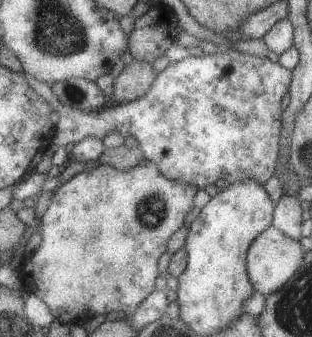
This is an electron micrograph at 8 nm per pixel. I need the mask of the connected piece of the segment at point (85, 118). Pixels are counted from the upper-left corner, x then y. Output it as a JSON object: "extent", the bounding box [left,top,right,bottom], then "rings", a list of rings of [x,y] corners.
{"extent":[25,48,291,189],"rings":[[[220,48],[215,53],[204,53],[201,57],[189,56],[177,63],[169,62],[163,71],[155,74],[149,91],[137,101],[124,104],[108,103],[97,111],[81,111],[63,107],[55,99],[51,86],[35,81],[25,75],[29,87],[59,115],[52,143],[70,148],[85,137],[103,139],[109,132],[117,132],[123,138],[134,137],[142,157],[151,161],[157,171],[171,181],[187,183],[197,189],[223,179],[233,185],[243,179],[263,185],[275,176],[275,160],[278,155],[278,140],[281,129],[281,97],[287,93],[291,83],[290,70],[271,62],[266,57],[244,54],[233,48]]]}

